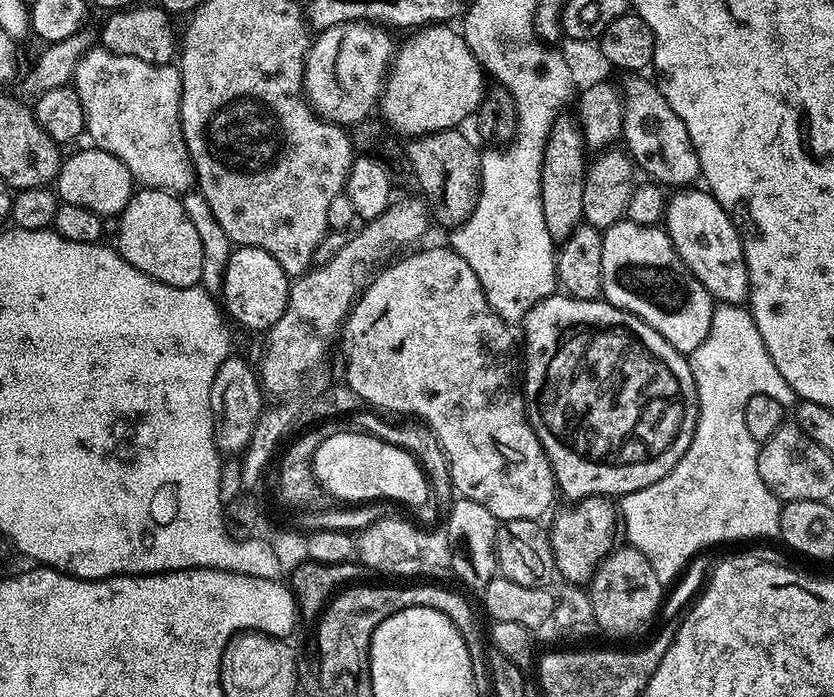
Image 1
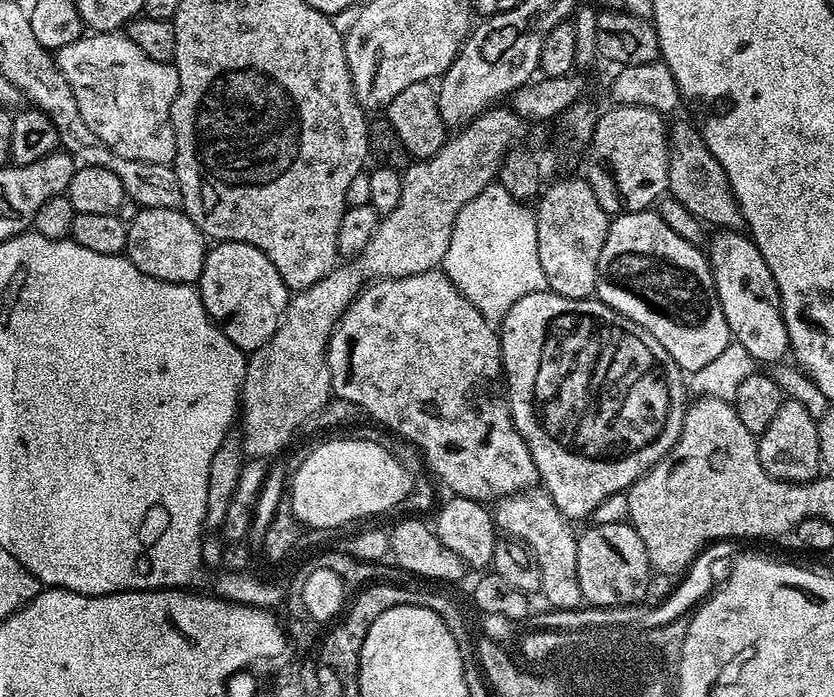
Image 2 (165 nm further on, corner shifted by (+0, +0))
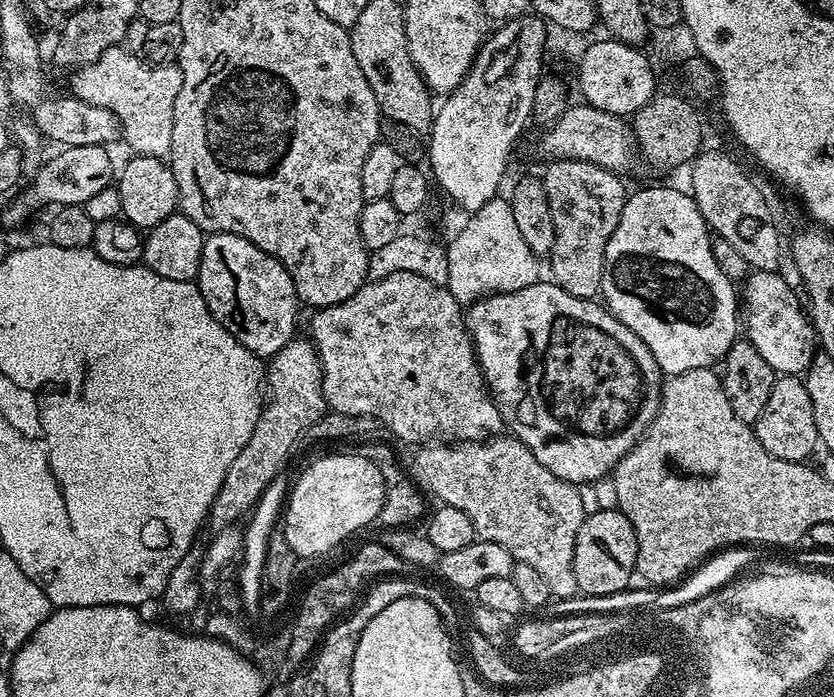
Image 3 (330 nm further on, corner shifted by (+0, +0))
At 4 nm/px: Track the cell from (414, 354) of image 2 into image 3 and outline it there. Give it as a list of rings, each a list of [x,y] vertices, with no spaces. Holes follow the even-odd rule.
[[[408,272],[390,274],[389,277],[382,278],[381,280],[373,280],[366,282],[358,291],[350,298],[346,298],[346,302],[341,304],[335,304],[329,308],[319,309],[315,313],[316,316],[312,320],[312,333],[310,333],[310,339],[316,346],[316,353],[320,356],[320,369],[324,371],[324,403],[333,412],[340,412],[343,416],[367,416],[373,421],[385,424],[394,435],[400,440],[420,440],[416,442],[467,442],[469,440],[491,440],[493,436],[499,436],[505,431],[506,425],[504,419],[500,417],[500,411],[496,403],[492,401],[492,393],[488,391],[488,385],[484,383],[484,376],[480,372],[480,364],[476,361],[476,350],[472,346],[472,338],[466,331],[466,316],[462,311],[462,305],[450,295],[447,287],[440,287],[438,285],[432,285],[426,278],[419,277],[418,274],[412,274]]]

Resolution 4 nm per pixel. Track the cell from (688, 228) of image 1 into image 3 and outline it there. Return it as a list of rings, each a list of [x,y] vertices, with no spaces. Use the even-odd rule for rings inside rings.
[[[756,270],[743,281],[742,328],[748,331],[745,332],[746,339],[752,343],[754,350],[770,362],[774,371],[778,374],[800,374],[810,367],[818,344],[814,339],[809,313],[802,307],[801,297],[800,300],[796,297],[795,290],[778,273],[776,270]]]

